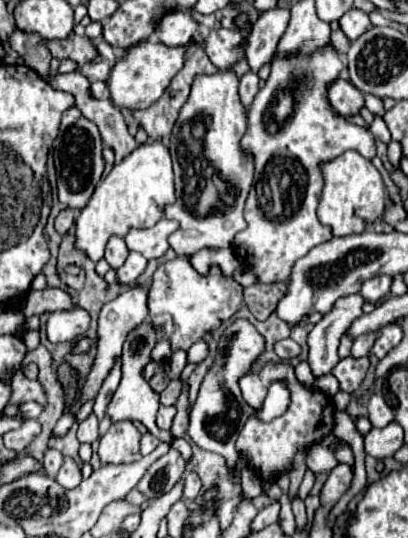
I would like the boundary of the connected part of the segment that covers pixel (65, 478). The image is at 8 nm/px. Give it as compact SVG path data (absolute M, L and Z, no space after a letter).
M64 457L64 463L62 463L62 467L60 467L58 475L56 475L56 481L66 489L72 489L82 481L80 467L72 457Z

